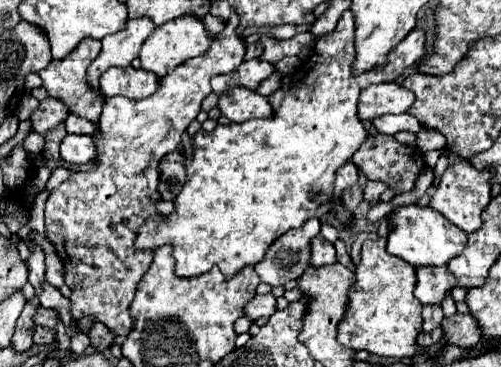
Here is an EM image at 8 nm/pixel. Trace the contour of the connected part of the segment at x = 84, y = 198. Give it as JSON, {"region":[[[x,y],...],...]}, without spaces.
{"region":[[[225,25],[225,29],[213,39],[211,47],[203,57],[189,59],[187,63],[167,71],[161,79],[159,89],[145,99],[127,99],[127,97],[107,97],[103,101],[103,111],[97,123],[95,137],[95,153],[97,157],[93,171],[71,173],[57,189],[51,191],[45,203],[45,231],[47,239],[53,243],[55,253],[63,263],[63,279],[71,289],[71,319],[77,323],[83,317],[93,317],[107,325],[115,335],[129,335],[133,319],[129,315],[131,299],[135,297],[135,287],[139,279],[147,273],[153,251],[135,251],[135,231],[143,225],[147,217],[159,217],[155,203],[159,201],[157,185],[159,185],[159,161],[163,155],[177,151],[181,145],[181,135],[187,125],[201,111],[201,101],[211,93],[211,77],[231,73],[235,67],[243,63],[245,43],[237,37],[233,25]]]}

